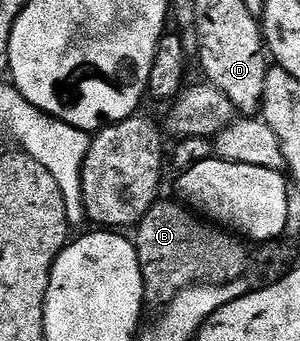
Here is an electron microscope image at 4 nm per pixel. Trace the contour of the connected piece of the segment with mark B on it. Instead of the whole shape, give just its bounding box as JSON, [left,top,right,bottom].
[132,204,248,306]

